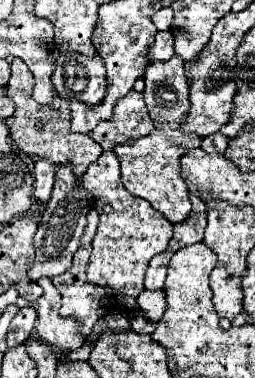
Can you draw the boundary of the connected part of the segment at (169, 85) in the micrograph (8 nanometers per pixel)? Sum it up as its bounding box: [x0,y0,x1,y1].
[114,56,202,224]

